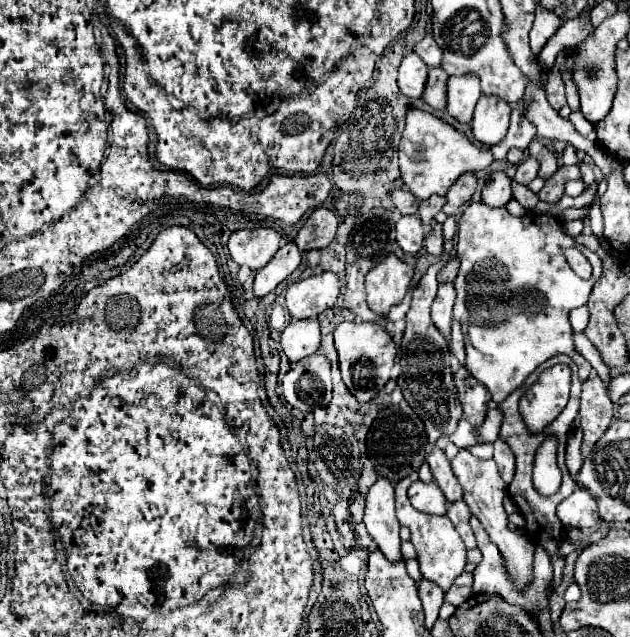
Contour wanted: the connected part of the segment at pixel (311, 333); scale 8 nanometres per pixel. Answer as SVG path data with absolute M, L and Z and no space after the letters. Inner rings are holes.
M293 319L281 333L281 347L291 363L315 353L319 349L319 341L319 321L313 319Z

